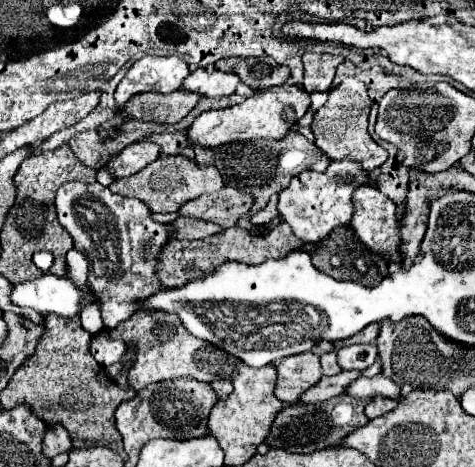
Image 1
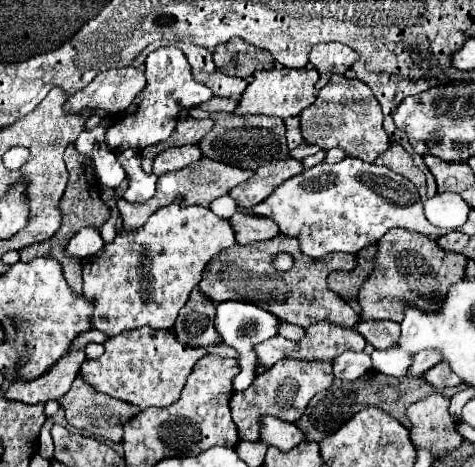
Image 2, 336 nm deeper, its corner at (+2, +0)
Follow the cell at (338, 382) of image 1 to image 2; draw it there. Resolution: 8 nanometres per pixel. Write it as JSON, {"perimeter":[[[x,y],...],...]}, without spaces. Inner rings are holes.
{"perimeter":[[[420,351],[412,355],[412,363],[408,367],[408,377],[420,377],[424,371],[440,363],[440,353],[438,351]]]}

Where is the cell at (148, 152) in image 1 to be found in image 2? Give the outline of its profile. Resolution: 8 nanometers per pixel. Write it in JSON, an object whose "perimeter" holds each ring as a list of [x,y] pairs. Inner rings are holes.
{"perimeter":[[[182,145],[182,147],[172,147],[166,149],[164,153],[158,153],[154,157],[154,167],[152,173],[154,175],[162,175],[168,171],[178,171],[182,167],[186,167],[192,161],[198,161],[202,157],[202,151],[198,145]]]}

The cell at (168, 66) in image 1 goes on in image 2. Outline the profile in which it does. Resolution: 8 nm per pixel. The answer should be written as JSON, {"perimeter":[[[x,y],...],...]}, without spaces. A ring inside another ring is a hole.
{"perimeter":[[[160,47],[152,51],[146,59],[146,87],[142,89],[142,93],[136,95],[136,101],[132,101],[128,111],[118,113],[112,119],[112,125],[108,127],[106,133],[106,145],[112,151],[120,149],[142,151],[148,145],[166,141],[176,127],[180,111],[200,105],[210,97],[212,91],[206,85],[194,81],[186,55],[178,47]]]}

